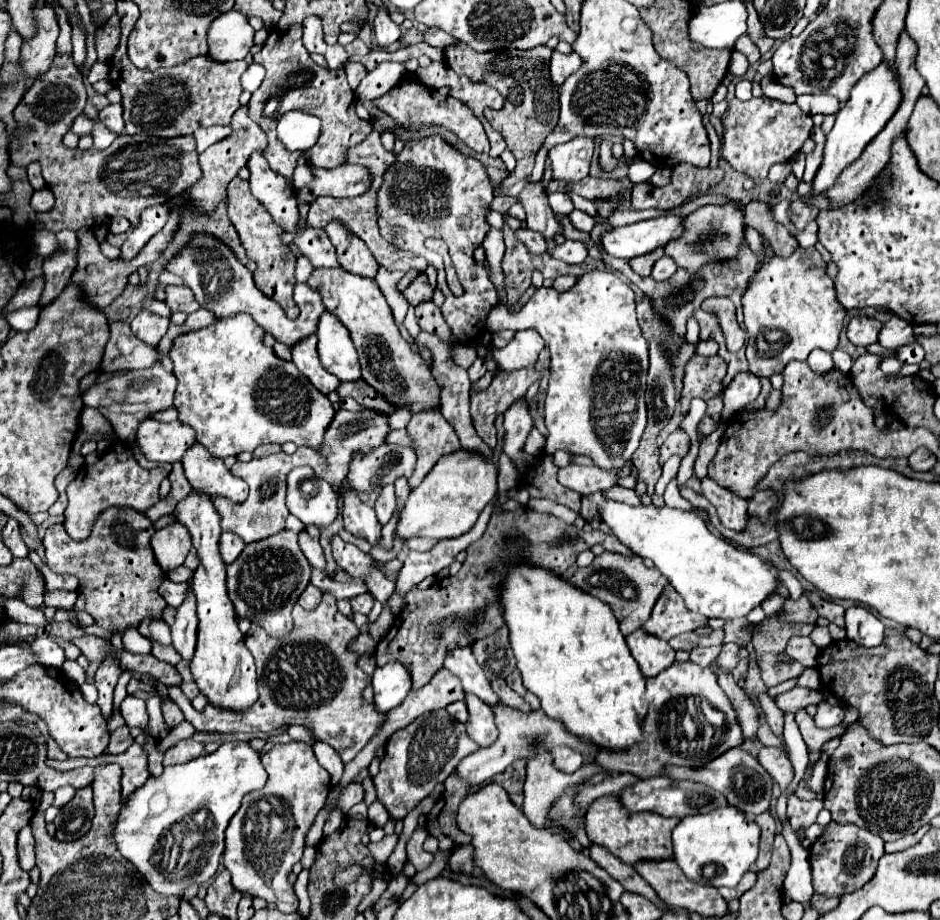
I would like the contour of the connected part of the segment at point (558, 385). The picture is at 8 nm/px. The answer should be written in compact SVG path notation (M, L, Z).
M608 269L584 273L566 293L542 286L518 313L508 313L504 305L490 309L486 331L496 333L502 329L536 329L550 349L550 385L544 401L548 453L562 449L574 455L588 455L602 469L620 469L636 451L640 435L646 427L644 393L648 375L648 343L642 337L634 309L634 291Z

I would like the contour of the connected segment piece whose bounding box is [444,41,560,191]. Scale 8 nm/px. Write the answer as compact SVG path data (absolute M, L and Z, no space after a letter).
M456 41L454 45L448 45L448 49L444 49L444 63L452 71L456 71L458 75L466 75L472 81L482 81L482 83L486 81L492 87L496 87L504 97L504 107L500 111L496 109L486 111L486 119L504 137L508 149L516 157L516 169L500 183L502 191L508 191L518 181L530 177L534 169L536 153L540 151L544 137L548 137L548 133L558 123L560 87L552 85L550 81L550 57L552 57L552 49L548 45L540 45L530 51L504 49L504 51L478 53L474 49L468 49L468 45Z

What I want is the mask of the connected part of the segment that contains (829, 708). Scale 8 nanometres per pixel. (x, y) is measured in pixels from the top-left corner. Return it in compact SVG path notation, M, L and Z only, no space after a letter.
M822 701L818 705L818 713L814 717L814 723L816 727L820 729L830 729L830 727L836 727L840 725L844 719L844 709L838 707L838 705L830 705L828 701Z

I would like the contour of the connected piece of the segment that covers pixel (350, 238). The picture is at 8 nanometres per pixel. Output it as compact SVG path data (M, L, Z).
M330 221L326 225L326 233L336 247L340 265L346 271L374 279L374 275L378 271L378 263L372 257L368 245L364 245L364 241L360 241L352 233L348 233L348 229L344 229L344 225L340 225L340 221Z

